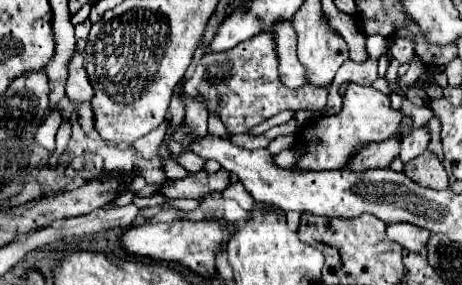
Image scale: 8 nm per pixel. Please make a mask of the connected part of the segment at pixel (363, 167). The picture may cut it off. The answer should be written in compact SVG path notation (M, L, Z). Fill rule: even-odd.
M387 139L383 143L371 143L359 149L359 153L351 159L349 167L357 173L367 171L367 169L379 169L379 167L389 167L393 159L399 155L399 139Z

